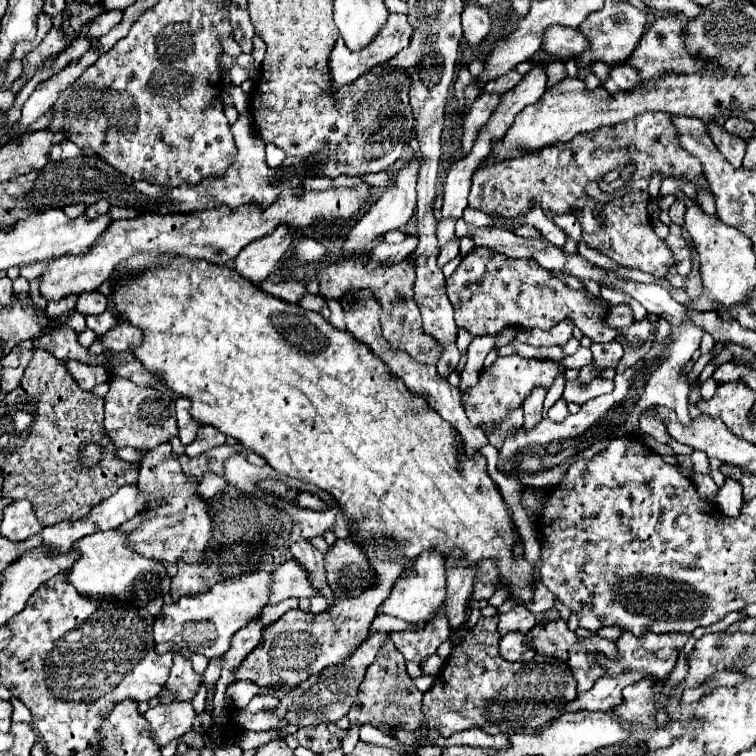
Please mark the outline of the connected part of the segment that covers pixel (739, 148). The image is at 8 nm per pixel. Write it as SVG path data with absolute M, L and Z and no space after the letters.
M708 123L706 129L708 129L714 145L718 147L718 151L724 155L724 159L734 167L742 167L742 159L746 153L746 141L740 139L738 135L728 133L724 127L720 127L716 123Z

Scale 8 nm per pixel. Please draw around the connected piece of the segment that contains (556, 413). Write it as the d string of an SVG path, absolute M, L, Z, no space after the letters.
M564 399L556 401L556 403L550 407L550 411L548 411L548 417L550 417L552 421L562 421L562 419L566 419L568 415L570 415L570 411L568 411Z

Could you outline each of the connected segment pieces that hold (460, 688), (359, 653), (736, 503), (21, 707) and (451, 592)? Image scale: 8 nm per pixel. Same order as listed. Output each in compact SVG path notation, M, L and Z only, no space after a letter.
M498 615L480 617L446 659L432 689L424 693L422 711L428 717L440 717L440 733L444 737L474 727L482 727L490 735L518 727L538 727L550 717L558 717L562 705L574 699L576 681L562 661L534 657L528 663L508 663L498 657L498 641Z
M388 633L370 635L370 639L364 641L344 663L330 665L322 673L308 677L308 681L288 689L286 695L280 699L280 703L274 707L276 717L280 721L286 721L288 725L296 725L296 727L316 727L320 723L334 723L334 721L342 719L350 711L350 705L354 703L356 693L358 693L358 685L362 683L368 665L374 661L374 657L386 637L388 637Z
M726 479L726 483L718 489L718 493L714 497L714 505L718 507L720 513L724 513L728 517L738 517L742 503L744 503L742 485L734 479Z
M10 697L10 703L12 704L12 721L14 723L30 723L30 711L26 709L26 706L17 698Z
M474 565L470 569L446 569L448 593L446 593L444 607L446 607L446 617L450 621L450 629L460 629L466 619L466 609L468 609L474 577L476 577Z

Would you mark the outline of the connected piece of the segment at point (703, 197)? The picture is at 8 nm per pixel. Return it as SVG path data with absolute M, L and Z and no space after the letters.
M698 191L698 199L700 199L700 205L702 205L702 211L706 211L708 215L716 215L714 195L710 191Z

